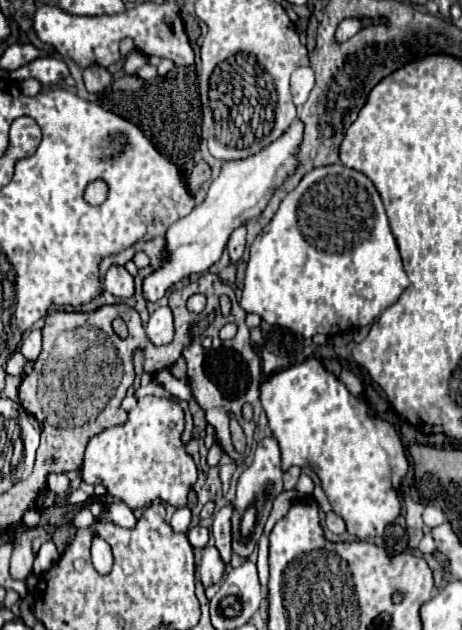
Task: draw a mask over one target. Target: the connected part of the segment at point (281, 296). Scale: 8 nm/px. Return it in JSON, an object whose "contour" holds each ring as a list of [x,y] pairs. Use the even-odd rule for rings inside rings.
{"contour":[[[332,164],[332,166],[320,166],[320,168],[310,170],[300,180],[300,184],[292,192],[288,192],[284,196],[284,200],[280,202],[280,206],[278,206],[274,218],[270,220],[270,224],[252,242],[252,246],[250,246],[250,260],[246,264],[246,274],[244,274],[244,288],[242,288],[240,306],[246,312],[260,314],[262,320],[266,320],[268,324],[276,324],[276,326],[288,328],[288,330],[292,330],[292,332],[296,332],[300,336],[306,336],[306,338],[312,338],[316,334],[332,336],[332,334],[338,334],[338,332],[344,332],[344,330],[350,330],[350,328],[360,328],[360,326],[372,324],[382,314],[382,310],[386,310],[388,306],[392,306],[400,298],[400,294],[408,288],[408,284],[410,282],[408,282],[408,276],[406,276],[406,272],[402,268],[400,250],[398,250],[396,238],[392,234],[392,228],[388,224],[386,212],[382,208],[382,198],[380,198],[376,186],[362,172],[350,170],[344,164]]]}

